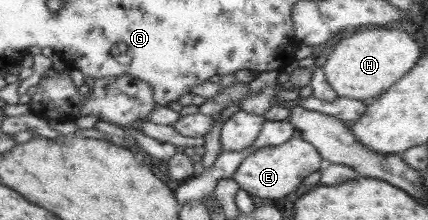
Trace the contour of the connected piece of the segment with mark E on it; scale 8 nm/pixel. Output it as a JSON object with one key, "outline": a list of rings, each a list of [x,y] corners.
{"outline":[[[293,137],[281,146],[265,147],[244,158],[231,179],[239,189],[248,192],[253,198],[271,203],[276,198],[284,198],[296,191],[306,177],[310,177],[321,167],[322,158],[314,146],[302,138]]]}

